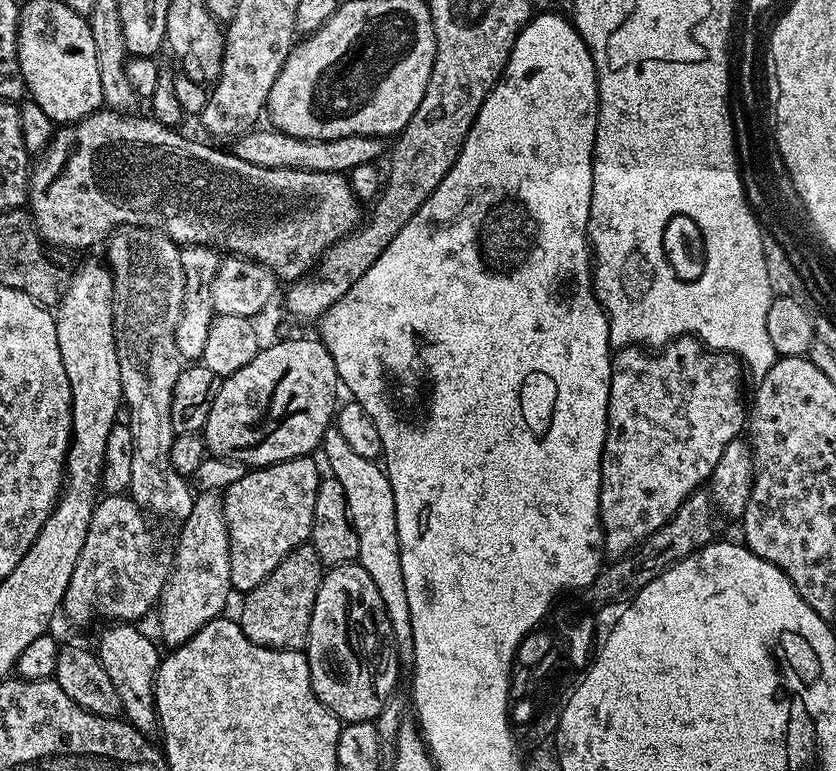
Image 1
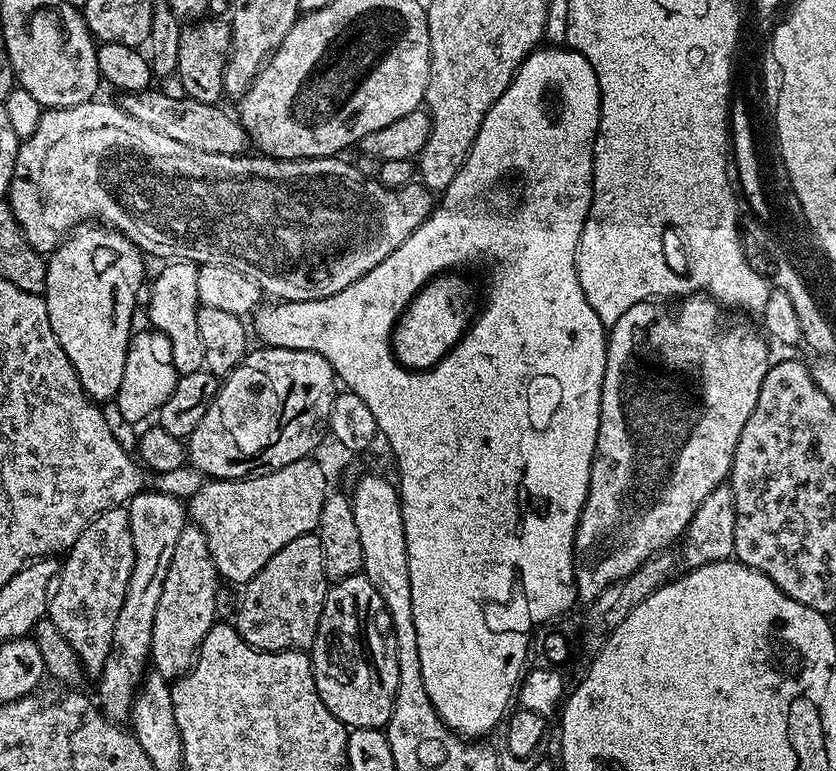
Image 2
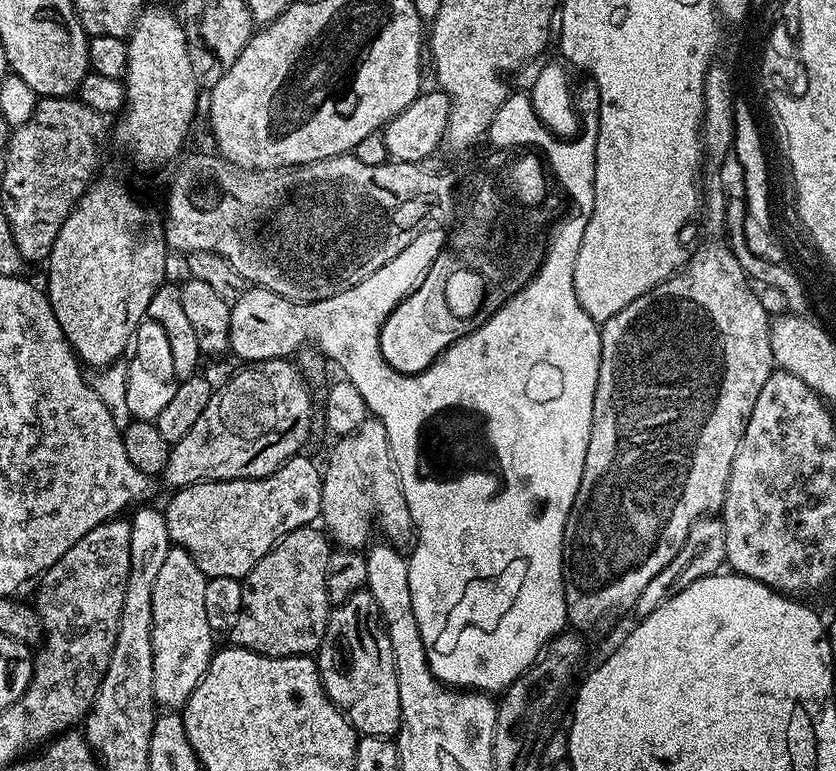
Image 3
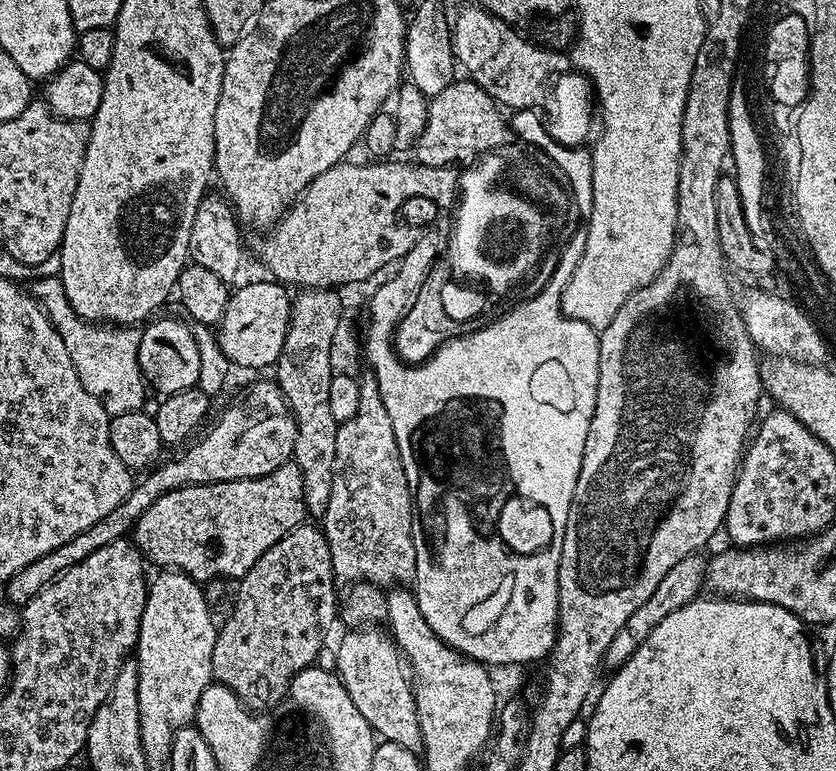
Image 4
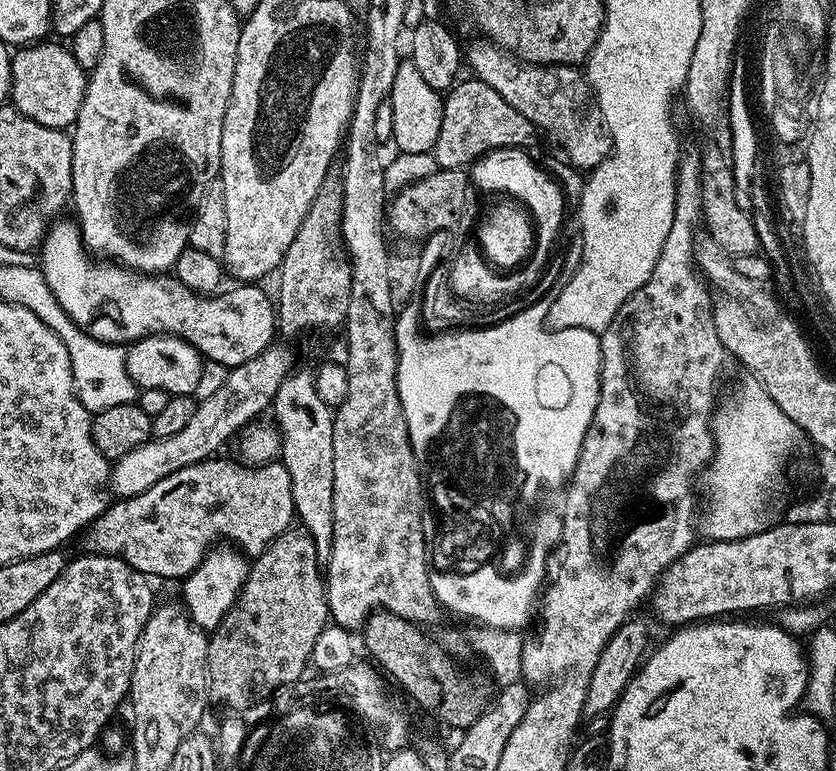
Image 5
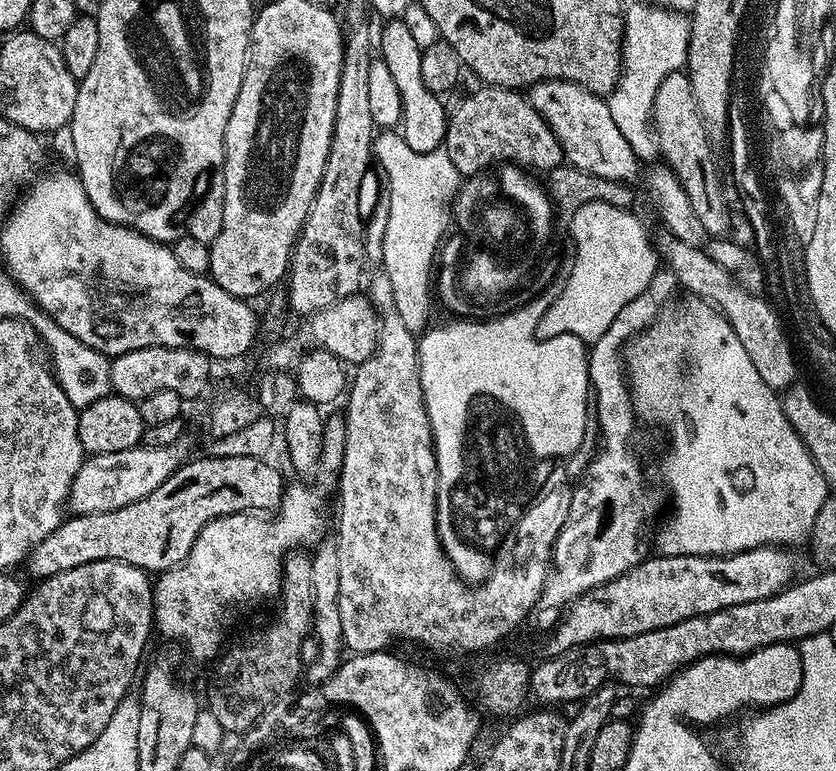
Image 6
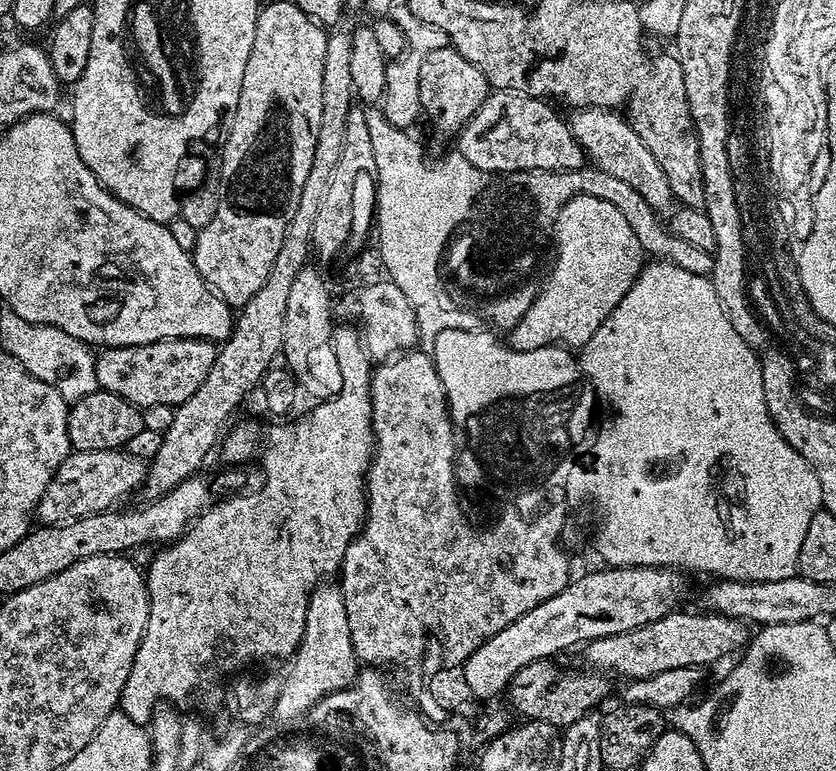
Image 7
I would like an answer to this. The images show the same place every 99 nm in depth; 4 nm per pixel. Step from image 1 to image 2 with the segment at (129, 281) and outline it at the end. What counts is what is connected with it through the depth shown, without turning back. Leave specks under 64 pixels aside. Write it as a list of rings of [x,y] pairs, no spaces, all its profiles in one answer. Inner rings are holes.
[[[142,490],[128,501],[126,507],[130,518],[130,542],[134,542],[134,570],[130,570],[126,598],[122,602],[122,610],[118,610],[118,622],[114,622],[112,649],[98,677],[98,707],[107,720],[117,722],[127,721],[131,717],[132,703],[149,667],[154,614],[158,614],[162,582],[166,582],[166,570],[170,570],[170,558],[174,558],[178,534],[182,534],[186,523],[185,501],[170,494]]]

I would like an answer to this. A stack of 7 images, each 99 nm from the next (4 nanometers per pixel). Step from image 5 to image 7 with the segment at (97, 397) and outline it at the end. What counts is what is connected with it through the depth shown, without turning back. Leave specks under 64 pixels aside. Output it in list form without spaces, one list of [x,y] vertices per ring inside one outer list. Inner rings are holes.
[[[28,322],[28,328],[34,330],[34,338],[30,346],[22,346],[18,350],[18,362],[22,362],[31,376],[38,378],[38,382],[46,382],[46,386],[54,386],[54,390],[69,402],[81,400],[86,398],[86,394],[97,391],[96,356],[89,345],[55,326]]]

